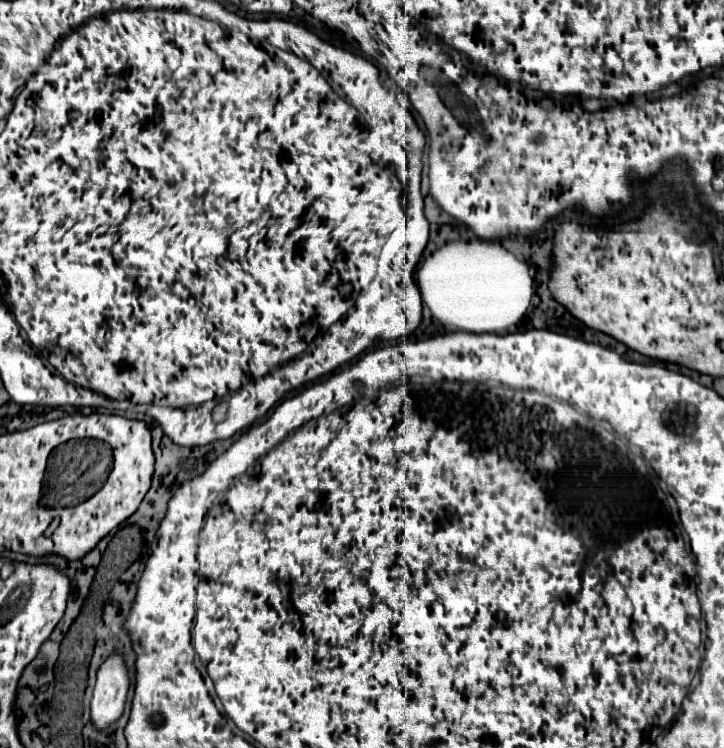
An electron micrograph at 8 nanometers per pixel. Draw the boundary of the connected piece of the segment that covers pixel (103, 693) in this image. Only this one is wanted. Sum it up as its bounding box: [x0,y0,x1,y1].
[91,655,129,731]

